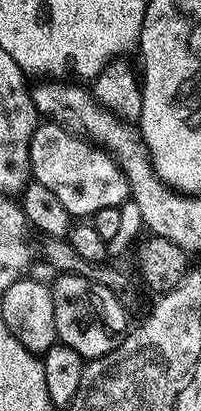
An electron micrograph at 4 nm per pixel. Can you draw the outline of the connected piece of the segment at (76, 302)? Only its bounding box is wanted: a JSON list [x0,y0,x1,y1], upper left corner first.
[51,273,131,359]

